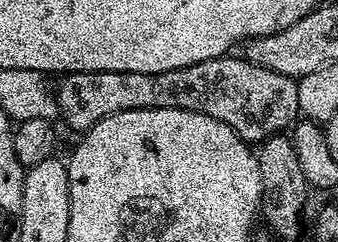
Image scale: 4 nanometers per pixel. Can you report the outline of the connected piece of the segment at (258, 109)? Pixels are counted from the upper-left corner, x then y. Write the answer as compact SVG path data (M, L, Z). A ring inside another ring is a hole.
M245 57L209 59L168 73L141 75L127 71L71 71L56 83L60 119L77 133L85 133L104 117L132 109L175 107L195 111L228 125L248 145L285 132L299 118L298 85L284 73L264 69Z

